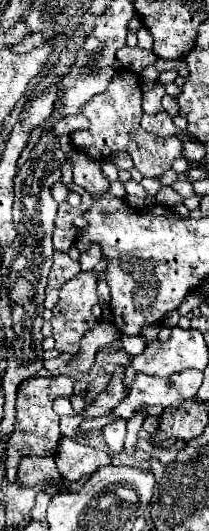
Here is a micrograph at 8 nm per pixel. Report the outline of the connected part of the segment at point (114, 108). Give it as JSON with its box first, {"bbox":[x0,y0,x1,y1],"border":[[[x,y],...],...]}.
{"bbox":[71,75,183,177],"border":[[[115,75],[109,83],[107,91],[95,95],[85,107],[83,115],[91,121],[87,131],[75,131],[71,135],[73,145],[93,159],[105,159],[117,151],[125,151],[131,155],[135,167],[145,177],[161,177],[167,169],[171,169],[171,161],[175,157],[183,157],[181,139],[161,139],[157,135],[147,133],[141,127],[141,85],[137,75]]]}

